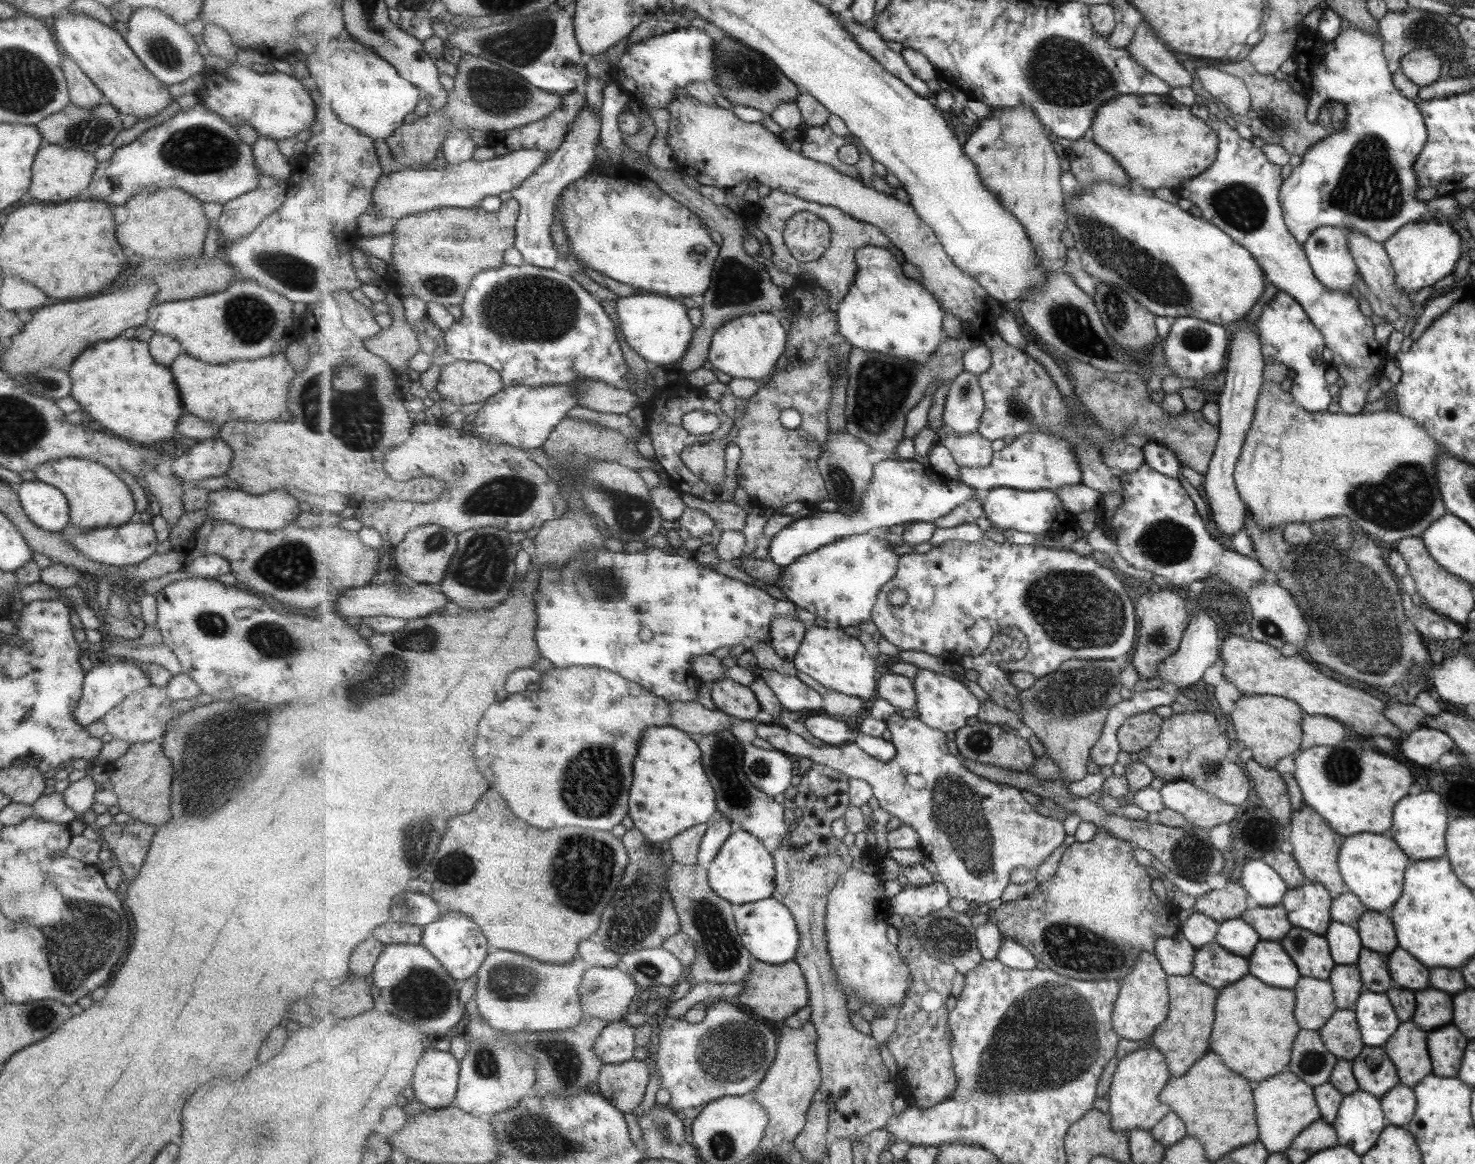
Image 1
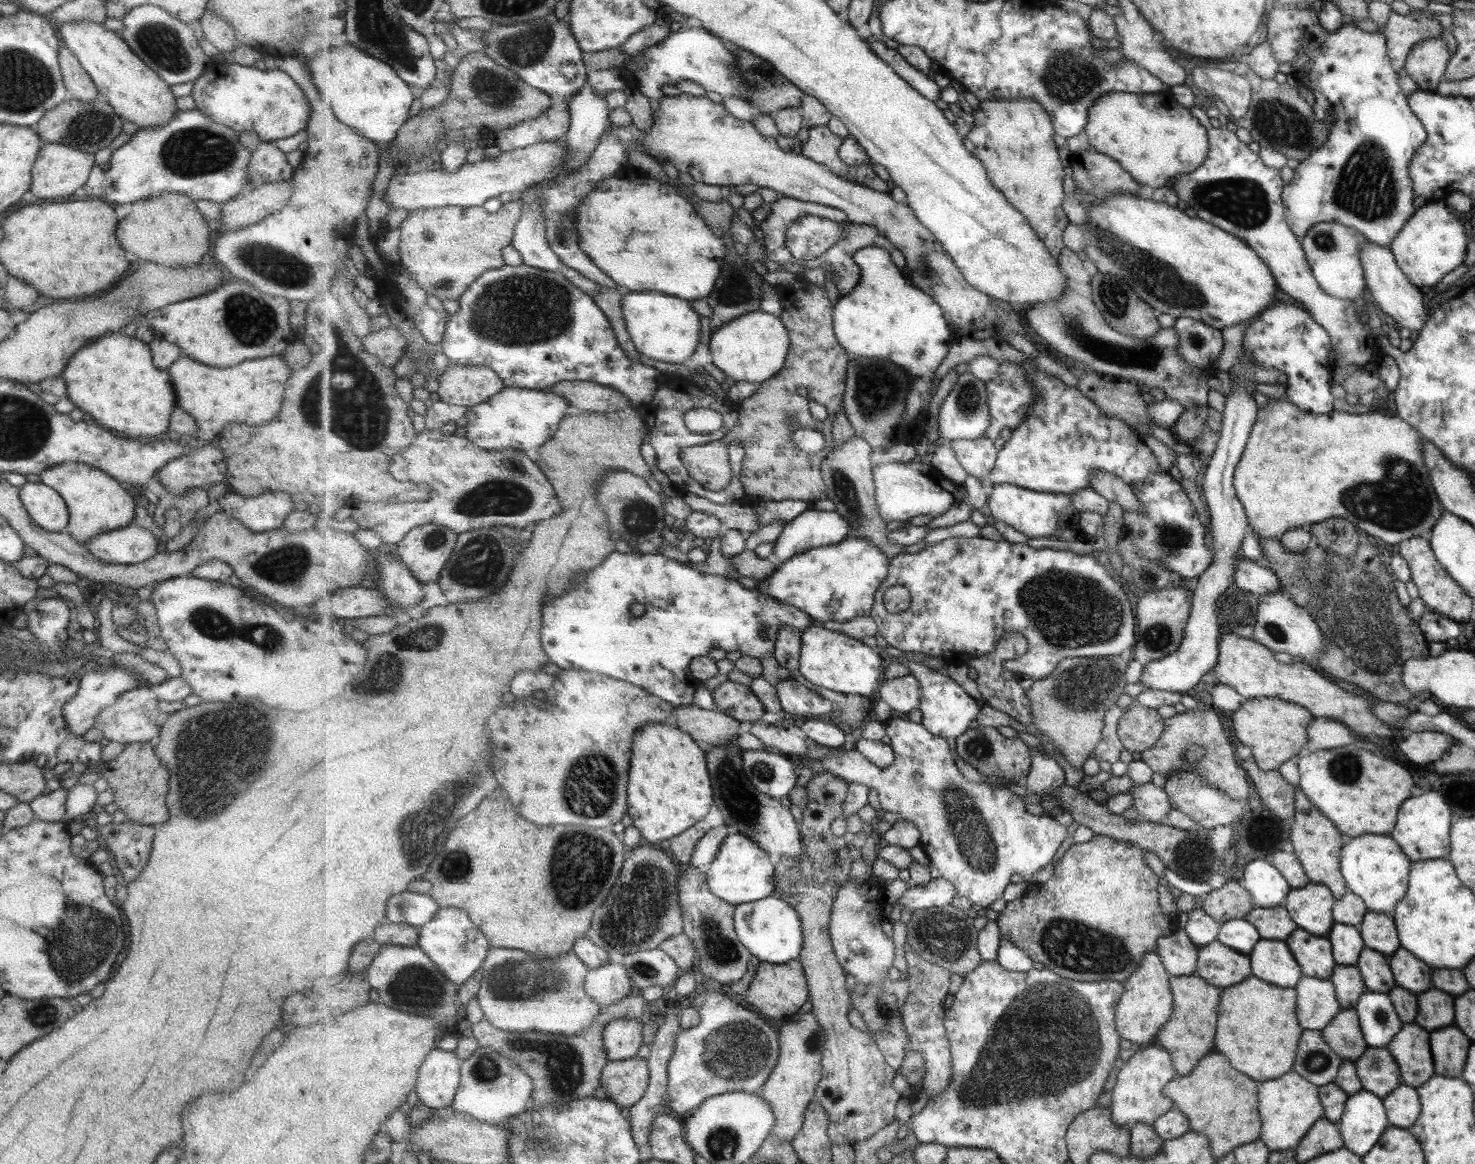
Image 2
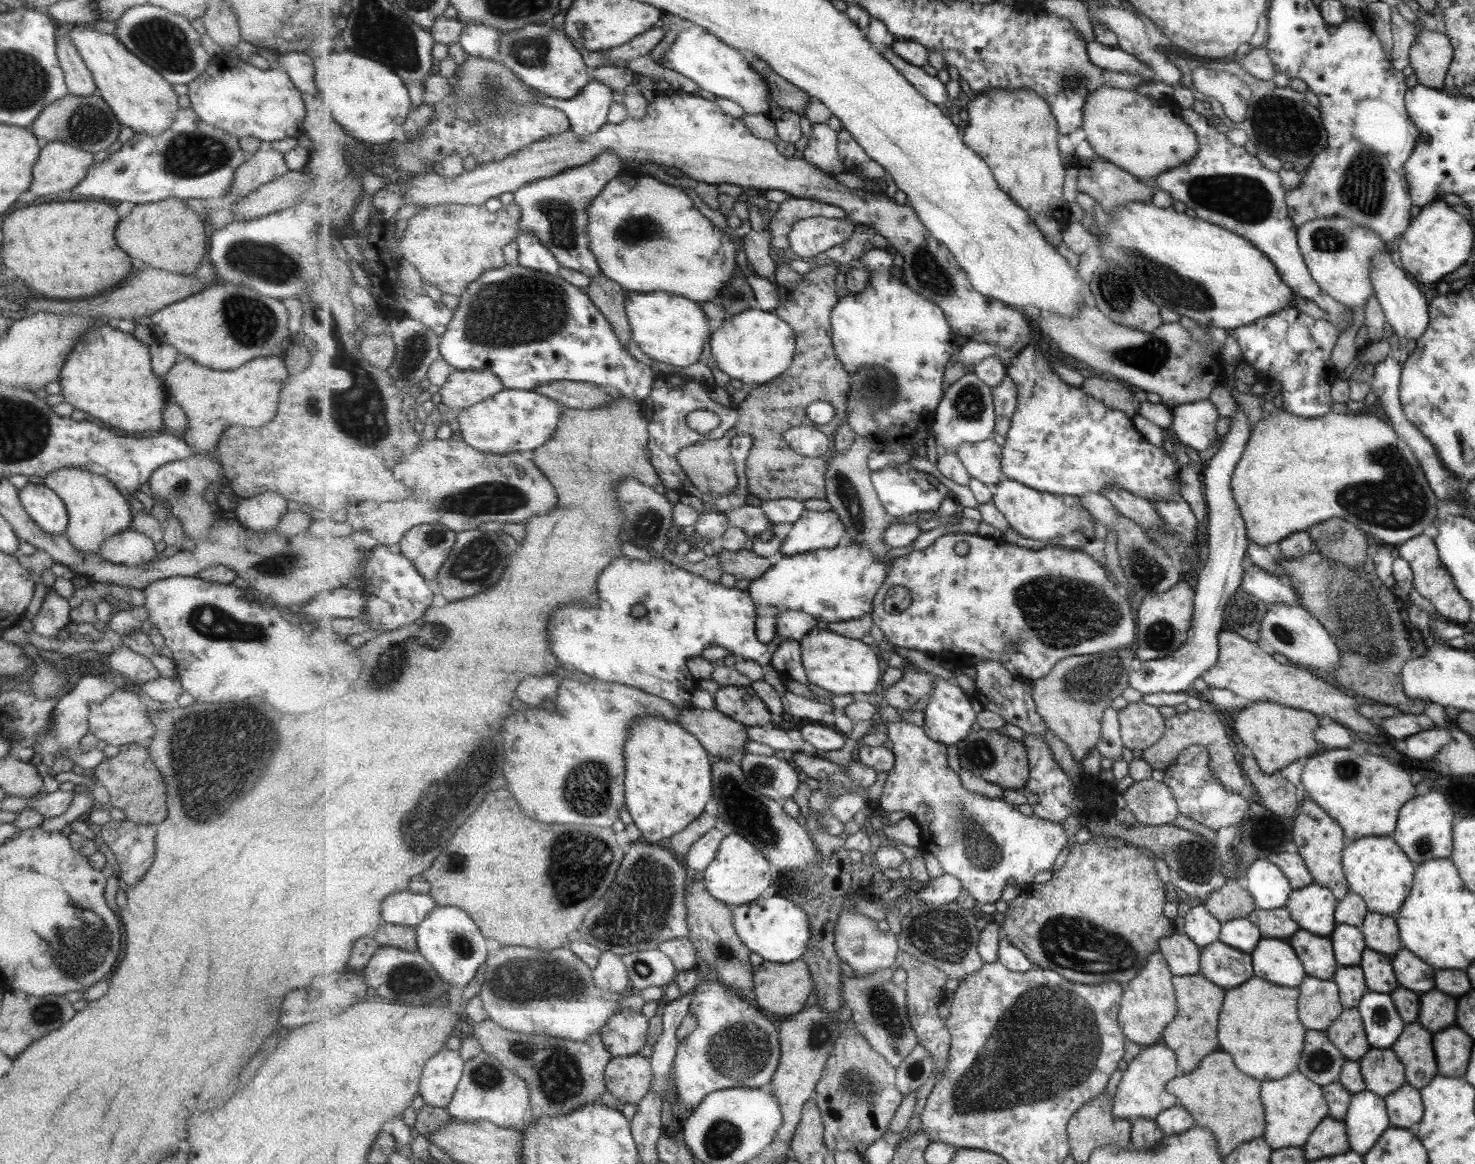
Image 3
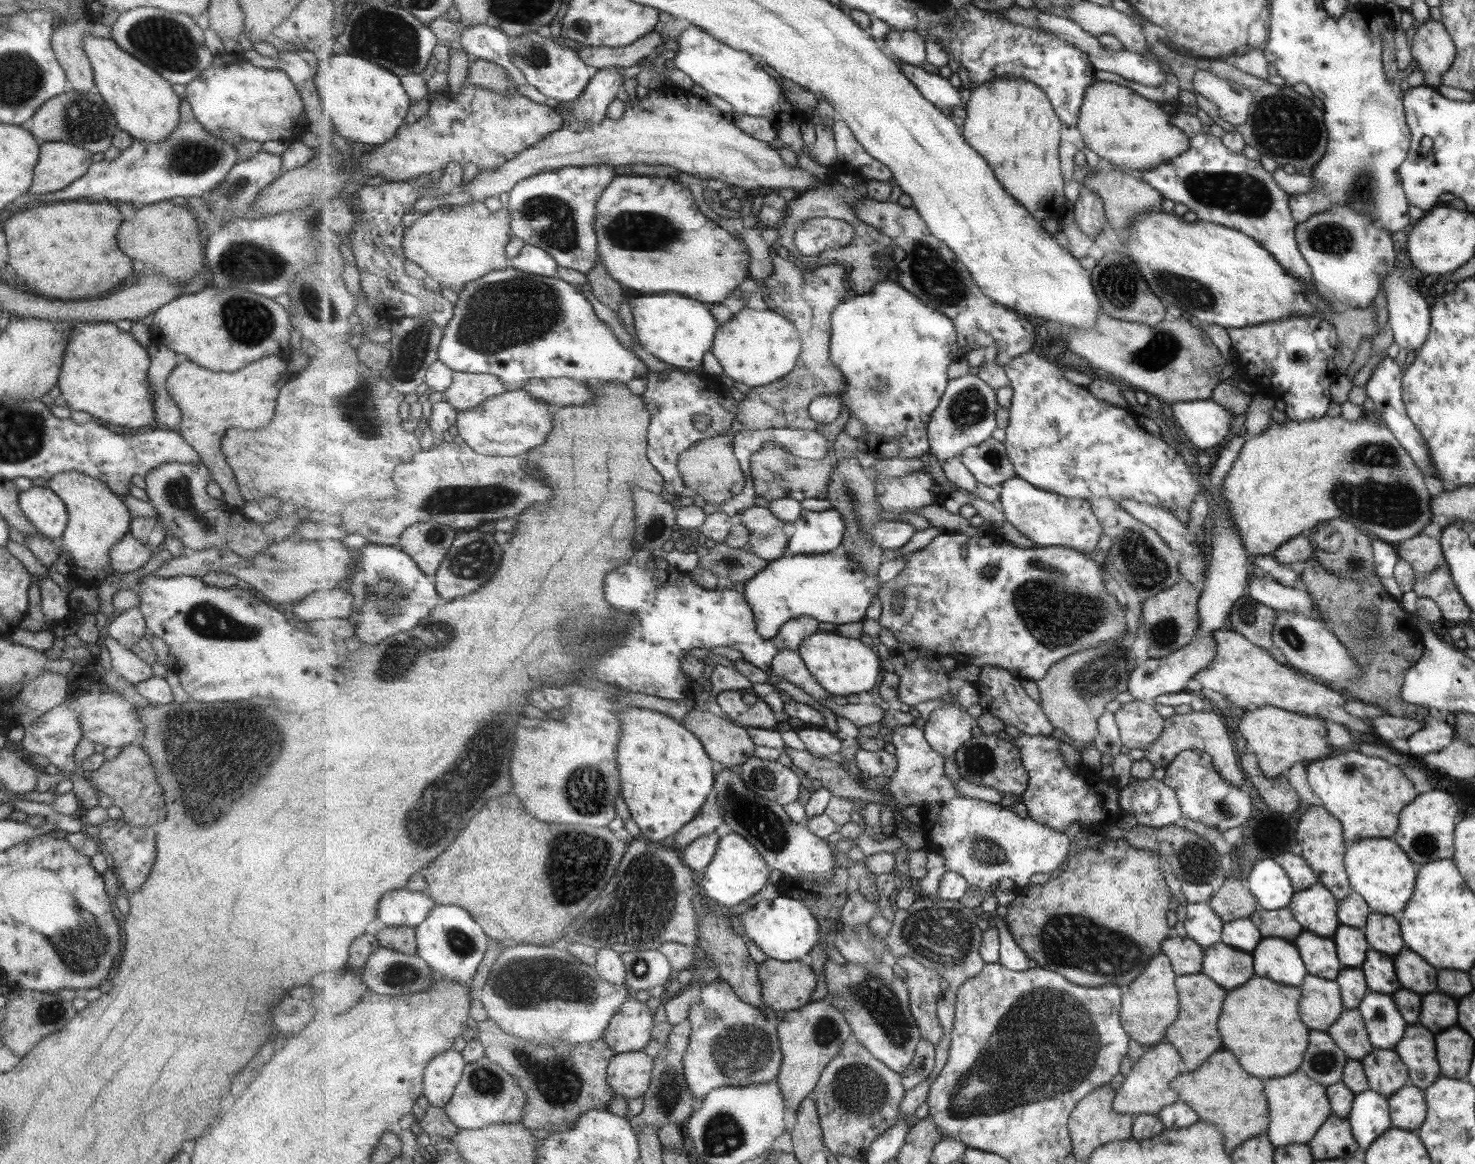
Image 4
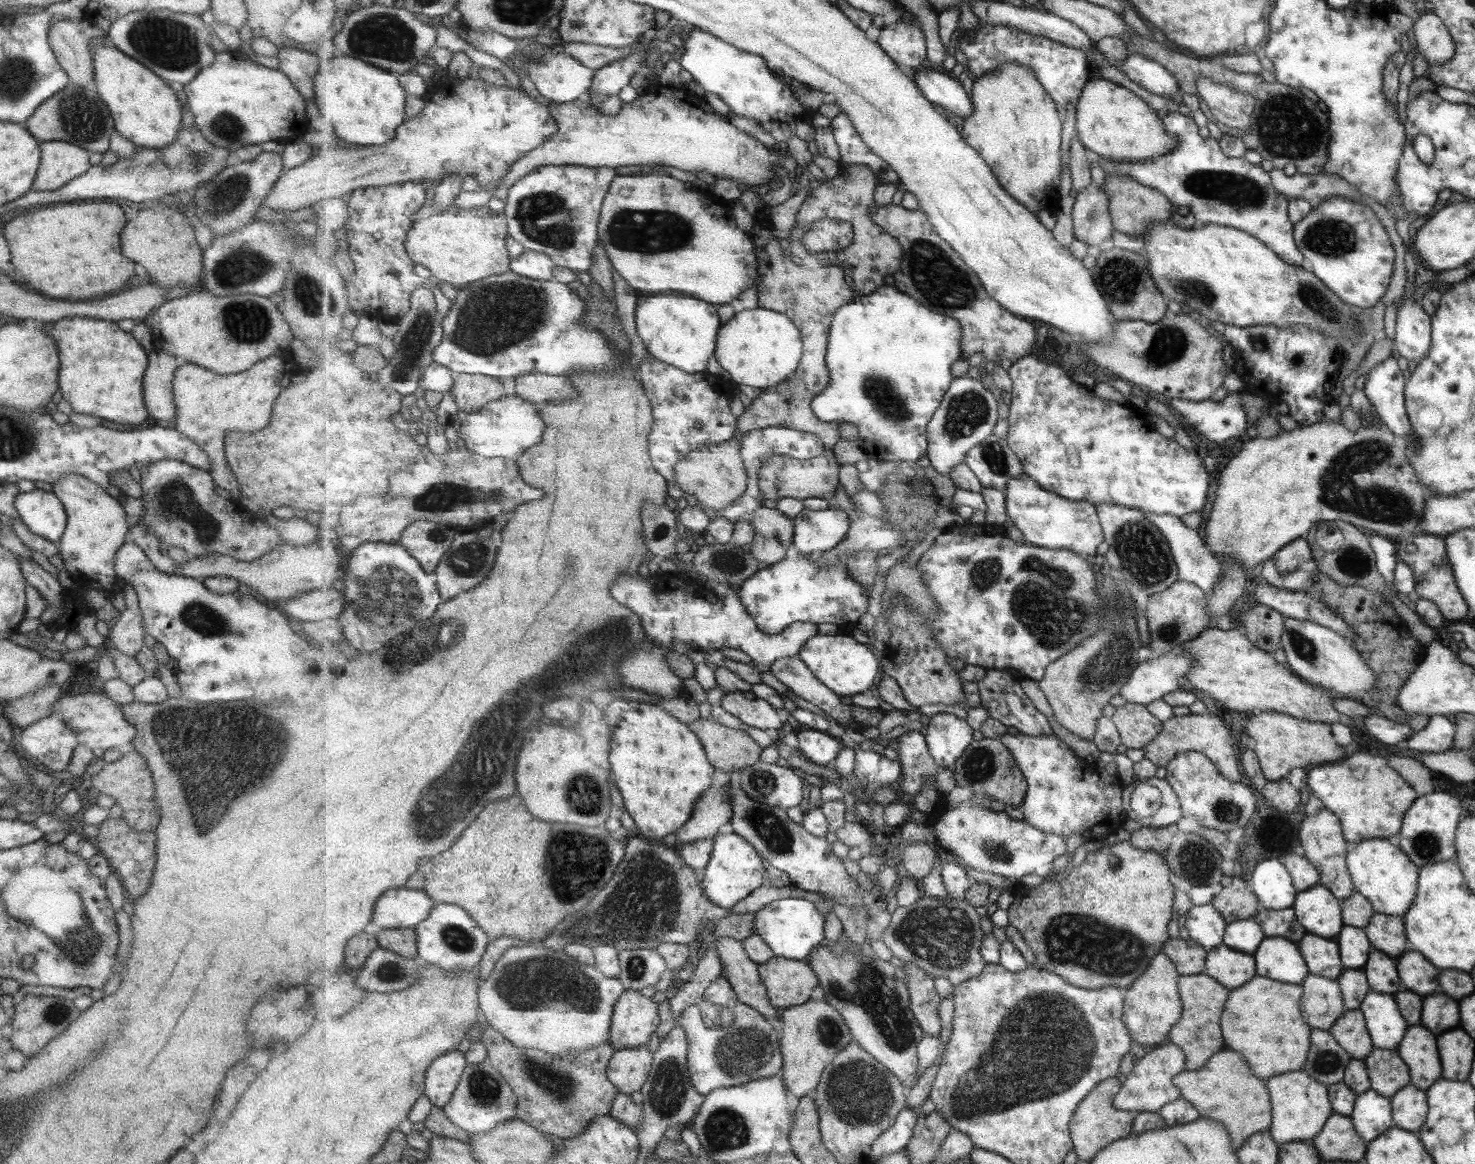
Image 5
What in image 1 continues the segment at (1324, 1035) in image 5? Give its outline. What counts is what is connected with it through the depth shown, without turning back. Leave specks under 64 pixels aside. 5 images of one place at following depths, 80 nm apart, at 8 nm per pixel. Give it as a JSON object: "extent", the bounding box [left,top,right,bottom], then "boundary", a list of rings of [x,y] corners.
{"extent":[1287,1029,1336,1087],"boundary":[[[1300,1029],[1299,1035],[1292,1044],[1292,1060],[1289,1061],[1287,1071],[1309,1083],[1309,1086],[1315,1087],[1328,1082],[1336,1067],[1336,1061],[1336,1055],[1321,1042],[1317,1031]]]}

